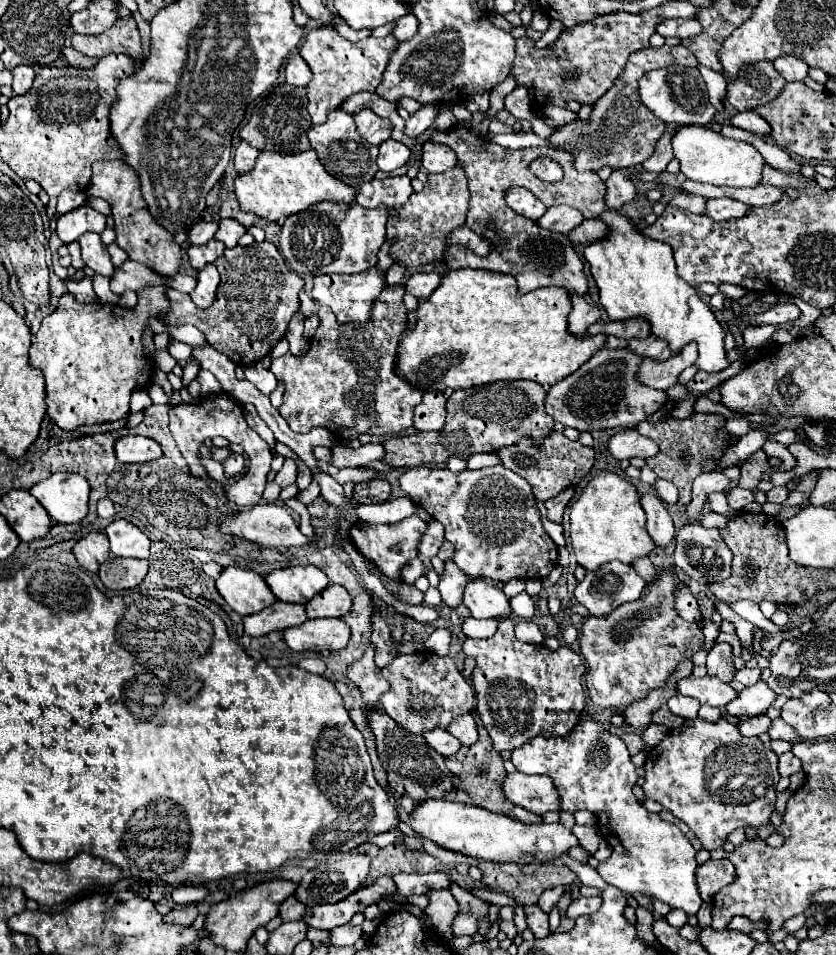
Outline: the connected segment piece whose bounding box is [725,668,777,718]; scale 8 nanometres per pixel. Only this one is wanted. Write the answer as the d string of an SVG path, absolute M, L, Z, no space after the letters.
M769 668L763 669L762 678L759 682L745 688L743 692L739 692L739 696L733 702L729 702L725 706L725 710L733 716L739 716L739 718L743 718L743 716L751 718L751 716L765 714L777 698L777 694L767 686L766 678L770 675L771 670Z

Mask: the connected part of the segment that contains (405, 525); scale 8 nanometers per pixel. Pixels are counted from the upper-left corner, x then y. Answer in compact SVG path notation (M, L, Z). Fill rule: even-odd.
M411 516L407 520L401 520L399 524L365 524L365 522L355 522L349 530L349 538L353 546L357 548L359 554L363 554L369 562L373 562L387 578L391 580L401 580L401 568L417 556L417 544L425 532L427 524L419 516Z

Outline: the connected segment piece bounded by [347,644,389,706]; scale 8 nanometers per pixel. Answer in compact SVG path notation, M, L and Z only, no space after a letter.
M369 644L367 652L363 652L363 656L347 668L347 678L359 688L367 706L379 706L379 698L389 690L389 682L375 664L375 644Z

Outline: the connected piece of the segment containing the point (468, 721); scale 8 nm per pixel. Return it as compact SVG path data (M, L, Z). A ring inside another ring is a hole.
M463 714L463 716L455 718L447 726L447 732L451 732L463 746L471 746L477 740L477 724L475 724L475 718L471 714Z

